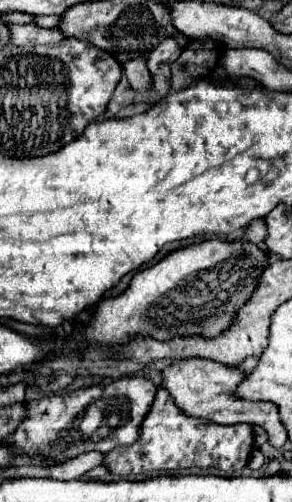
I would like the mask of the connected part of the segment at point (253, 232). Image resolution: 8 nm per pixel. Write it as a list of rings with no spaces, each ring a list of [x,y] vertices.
[[[255,219],[241,237],[243,237],[243,239],[251,239],[251,241],[255,241],[255,243],[261,243],[261,241],[265,239],[265,233],[267,233],[265,219]]]

